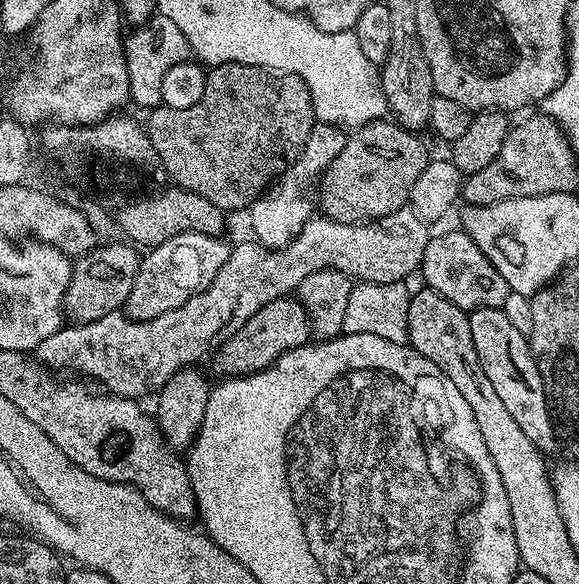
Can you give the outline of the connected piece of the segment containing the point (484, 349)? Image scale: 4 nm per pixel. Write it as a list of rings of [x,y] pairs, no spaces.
[[[474,308],[469,312],[469,321],[471,342],[475,346],[475,354],[479,354],[479,366],[483,366],[483,374],[487,374],[496,396],[511,413],[511,418],[515,418],[519,430],[523,430],[523,434],[535,442],[541,453],[550,454],[555,451],[559,448],[555,435],[555,417],[545,396],[545,383],[539,374],[528,336],[515,330],[503,308]]]

